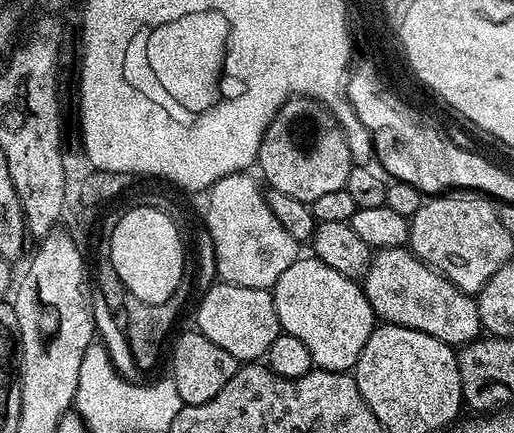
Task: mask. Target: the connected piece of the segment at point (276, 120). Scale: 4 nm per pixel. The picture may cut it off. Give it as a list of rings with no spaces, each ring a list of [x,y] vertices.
[[[294,96],[281,105],[259,144],[255,163],[256,169],[261,169],[260,177],[269,181],[272,189],[310,204],[330,192],[345,189],[355,158],[333,113],[316,98],[304,96]]]

